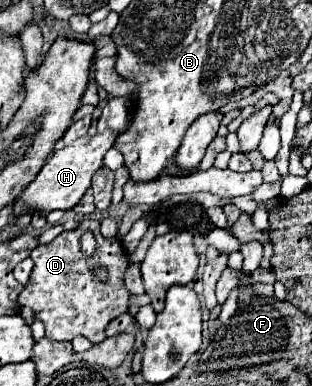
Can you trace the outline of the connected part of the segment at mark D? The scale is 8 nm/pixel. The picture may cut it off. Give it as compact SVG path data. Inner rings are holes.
M85 219L81 227L75 231L63 231L47 245L39 245L31 251L31 259L35 261L29 283L19 295L21 307L31 307L35 317L45 323L45 331L49 339L55 341L73 341L77 335L89 339L91 343L101 343L105 339L105 327L111 319L129 309L129 291L123 285L123 275L129 265L129 257L119 239L105 239L99 233L99 221ZM91 231L95 235L95 251L87 257L81 251L81 237ZM101 265L109 271L107 281L99 281L93 275L93 267Z

